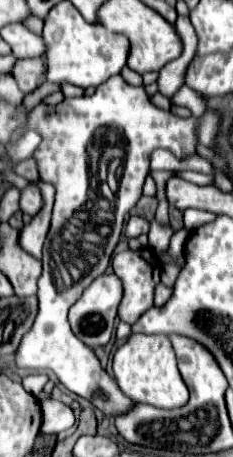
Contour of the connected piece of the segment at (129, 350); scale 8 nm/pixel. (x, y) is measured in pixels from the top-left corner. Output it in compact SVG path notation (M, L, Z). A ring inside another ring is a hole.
M131 335L113 357L113 377L119 389L133 403L147 403L161 409L183 407L189 399L189 391L179 375L177 361L169 337L165 335Z

